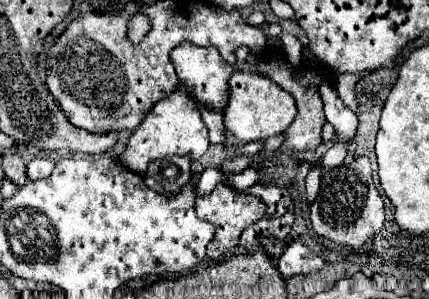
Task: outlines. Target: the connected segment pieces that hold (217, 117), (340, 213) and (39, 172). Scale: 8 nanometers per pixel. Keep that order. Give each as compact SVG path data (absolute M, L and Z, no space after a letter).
M202 109L202 119L208 127L208 135L210 135L210 143L214 145L226 145L226 129L224 129L224 121L222 121L222 113L214 111L214 109Z
M350 157L344 165L322 175L318 197L310 207L310 221L312 229L320 237L348 247L360 247L366 239L384 227L384 201L374 187L368 157Z
M34 159L28 163L28 179L36 181L36 179L44 179L52 173L54 169L54 161L48 159Z

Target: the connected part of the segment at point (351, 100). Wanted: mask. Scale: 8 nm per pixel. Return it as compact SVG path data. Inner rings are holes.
M339 74L336 76L334 83L338 96L353 112L358 110L358 101L354 93L354 87L358 80L359 77L354 74Z

